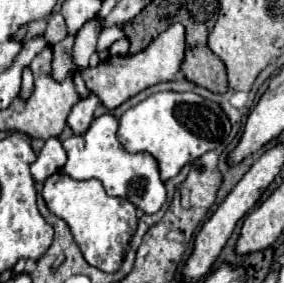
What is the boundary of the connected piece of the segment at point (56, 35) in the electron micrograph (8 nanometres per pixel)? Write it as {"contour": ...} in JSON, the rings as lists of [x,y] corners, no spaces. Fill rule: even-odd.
{"contour":[[[55,16],[49,20],[47,30],[45,30],[45,38],[49,42],[49,46],[55,46],[57,42],[61,42],[67,36],[67,28],[65,28],[65,20],[63,16]]]}

